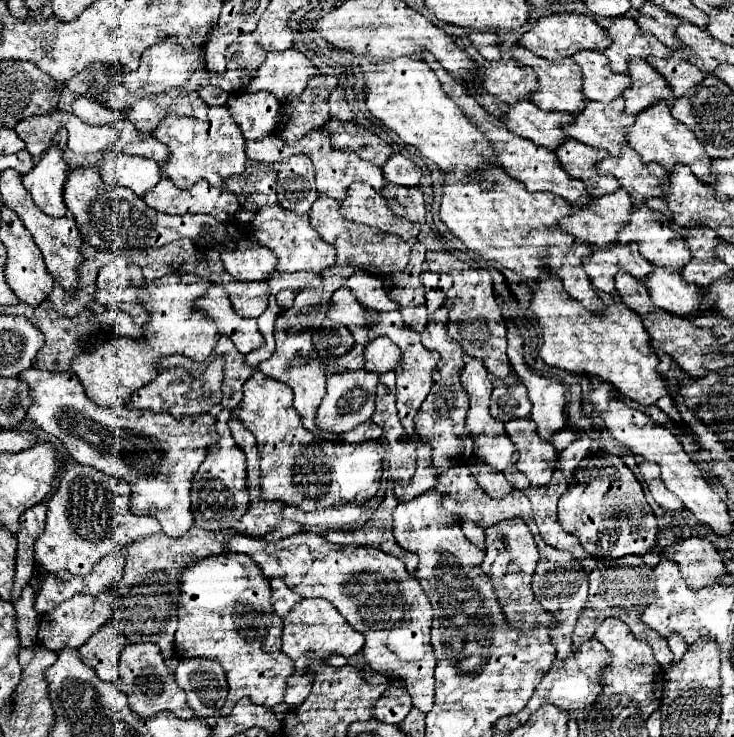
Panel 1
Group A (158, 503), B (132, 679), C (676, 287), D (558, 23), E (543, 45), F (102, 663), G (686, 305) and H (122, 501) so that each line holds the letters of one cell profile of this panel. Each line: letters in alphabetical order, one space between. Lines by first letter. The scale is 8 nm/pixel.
A
B
C G
D E
F
H

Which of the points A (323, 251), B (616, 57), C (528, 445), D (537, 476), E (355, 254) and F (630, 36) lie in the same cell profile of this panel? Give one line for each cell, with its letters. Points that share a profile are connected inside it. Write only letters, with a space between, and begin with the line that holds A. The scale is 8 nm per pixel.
A
B F
C D
E

